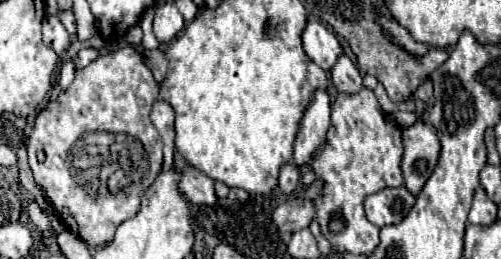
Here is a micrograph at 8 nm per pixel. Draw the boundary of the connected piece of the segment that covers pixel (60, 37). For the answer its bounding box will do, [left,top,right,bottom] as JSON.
[43,16,71,54]

